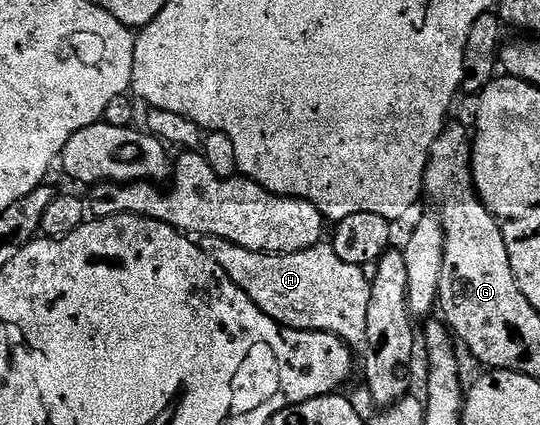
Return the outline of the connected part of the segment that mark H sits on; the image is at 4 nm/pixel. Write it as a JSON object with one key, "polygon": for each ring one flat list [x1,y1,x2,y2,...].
{"polygon":[[200,237,198,244,263,313,273,317,285,329,309,329,315,333,329,333,340,337,350,347,367,346,366,311,370,311,372,290,369,274,359,265,342,263,342,259,334,255,331,244,311,245,309,249,297,253,259,253,246,247,238,247,238,243,230,243,221,237]]}

